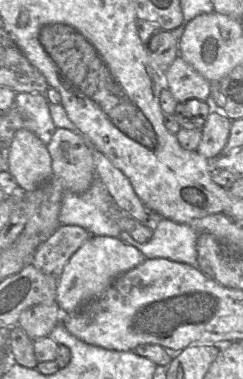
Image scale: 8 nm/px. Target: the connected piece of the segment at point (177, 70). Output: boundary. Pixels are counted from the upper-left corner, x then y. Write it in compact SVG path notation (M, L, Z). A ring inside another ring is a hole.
M178 56L165 72L166 87L179 103L190 99L210 101L211 82Z

